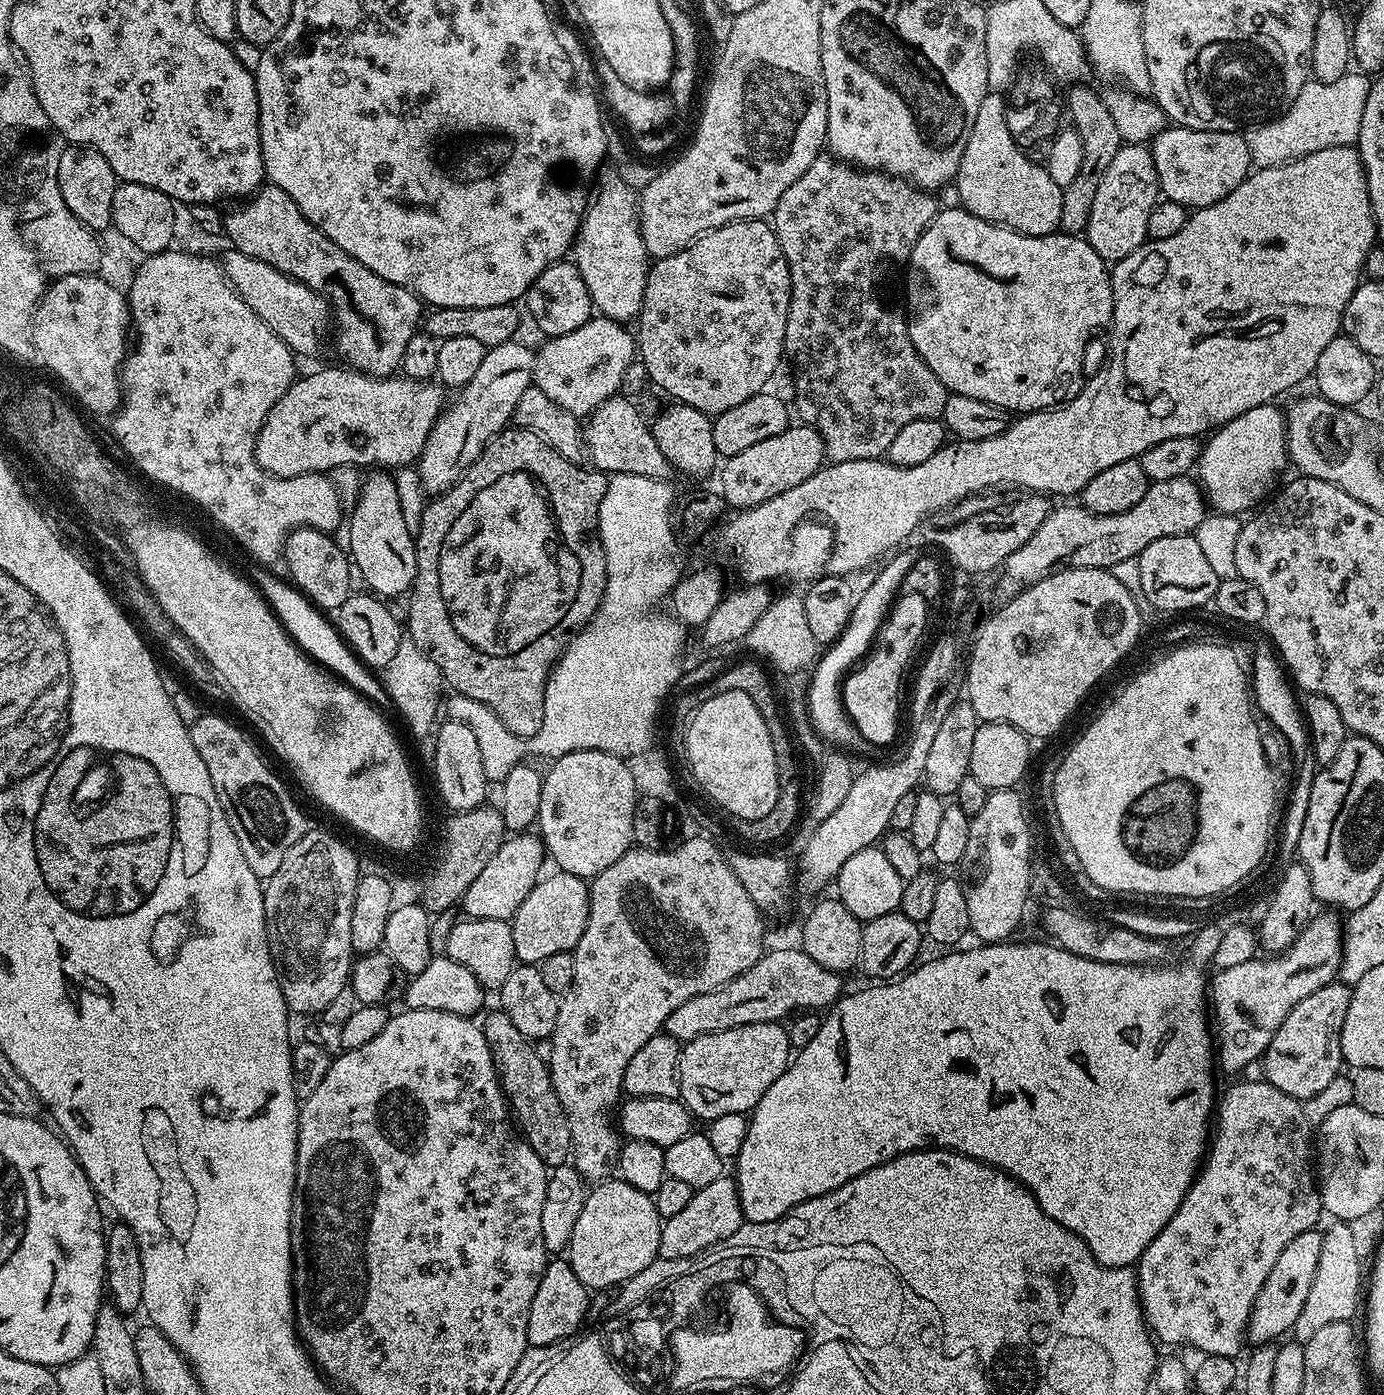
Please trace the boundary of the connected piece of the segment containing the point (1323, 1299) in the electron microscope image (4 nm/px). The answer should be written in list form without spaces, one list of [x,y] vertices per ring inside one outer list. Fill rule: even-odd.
[[[1332,1222],[1329,1228],[1323,1229],[1324,1245],[1318,1258],[1318,1270],[1314,1274],[1310,1294],[1306,1294],[1306,1306],[1302,1306],[1302,1314],[1298,1314],[1298,1322],[1294,1329],[1297,1341],[1314,1338],[1314,1334],[1318,1334],[1322,1326],[1330,1326],[1330,1322],[1351,1321],[1356,1307],[1361,1307],[1360,1252],[1356,1249],[1356,1236],[1348,1228],[1351,1227],[1347,1223]]]

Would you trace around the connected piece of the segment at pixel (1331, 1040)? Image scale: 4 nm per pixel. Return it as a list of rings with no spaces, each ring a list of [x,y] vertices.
[[[1333,982],[1322,986],[1322,990],[1314,990],[1307,998],[1302,998],[1298,1006],[1286,1014],[1286,1022],[1278,1026],[1270,1046],[1265,1050],[1262,1057],[1264,1064],[1263,1079],[1273,1084],[1282,1094],[1290,1094],[1290,1098],[1301,1102],[1314,1098],[1326,1087],[1329,1082],[1334,1082],[1334,1078],[1341,1075],[1344,1055],[1342,1054],[1342,1022],[1346,1022],[1346,1010],[1350,1010],[1350,998],[1352,988],[1343,982]]]

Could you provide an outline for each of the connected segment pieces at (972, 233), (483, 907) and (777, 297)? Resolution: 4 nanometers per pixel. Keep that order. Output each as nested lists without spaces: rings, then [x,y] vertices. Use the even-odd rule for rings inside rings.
[[[962,206],[955,207],[941,207],[937,211],[930,226],[926,226],[918,238],[906,265],[906,315],[914,350],[918,350],[926,366],[934,370],[949,393],[978,398],[978,402],[990,402],[990,406],[998,406],[1009,414],[1041,412],[1044,408],[1054,408],[1072,400],[1079,394],[1086,376],[1084,351],[1088,348],[1088,339],[1099,328],[1107,329],[1112,322],[1112,278],[1109,265],[1091,248],[1083,235],[1057,230],[1045,236],[1031,236],[1003,228],[1001,224],[991,224],[989,220],[970,214]]]
[[[509,835],[494,854],[494,858],[486,862],[482,874],[478,874],[474,882],[470,882],[470,890],[466,890],[462,901],[463,915],[473,920],[494,918],[511,921],[518,906],[522,906],[526,894],[530,894],[530,890],[536,885],[544,860],[546,864],[546,849],[539,835]]]
[[[763,219],[755,220],[731,220],[729,224],[724,224],[720,228],[713,228],[710,232],[705,232],[692,241],[687,248],[678,254],[670,254],[666,258],[656,260],[649,267],[648,281],[644,291],[644,301],[640,307],[638,325],[638,360],[644,363],[644,368],[648,371],[648,376],[671,398],[675,403],[694,406],[694,410],[702,410],[713,418],[721,412],[731,410],[733,406],[739,406],[746,402],[746,398],[754,398],[758,393],[765,391],[769,387],[768,379],[776,372],[776,367],[780,364],[780,359],[785,359],[784,339],[786,338],[786,318],[790,310],[790,294],[792,293],[792,283],[790,282],[790,270],[786,262],[786,254],[782,254],[782,246],[776,237],[776,230],[771,223]]]

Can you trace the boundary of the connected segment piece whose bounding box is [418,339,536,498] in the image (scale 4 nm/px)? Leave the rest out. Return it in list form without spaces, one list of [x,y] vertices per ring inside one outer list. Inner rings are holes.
[[[514,339],[487,349],[474,378],[459,389],[457,396],[460,397],[453,404],[451,401],[434,422],[418,461],[421,486],[429,497],[435,498],[459,482],[489,442],[509,427],[516,414],[518,398],[533,387],[532,371],[536,365],[536,354],[531,347],[528,349],[520,343],[519,339]]]

